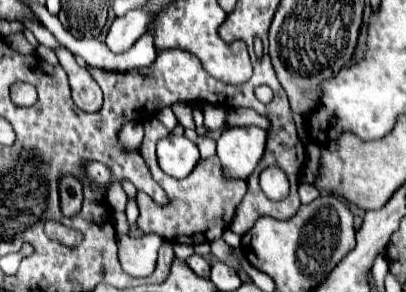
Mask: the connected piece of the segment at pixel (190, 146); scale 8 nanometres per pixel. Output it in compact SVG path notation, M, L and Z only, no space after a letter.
M168 135L160 139L156 145L156 155L160 169L174 179L184 179L186 175L190 175L200 159L196 145L184 135Z

